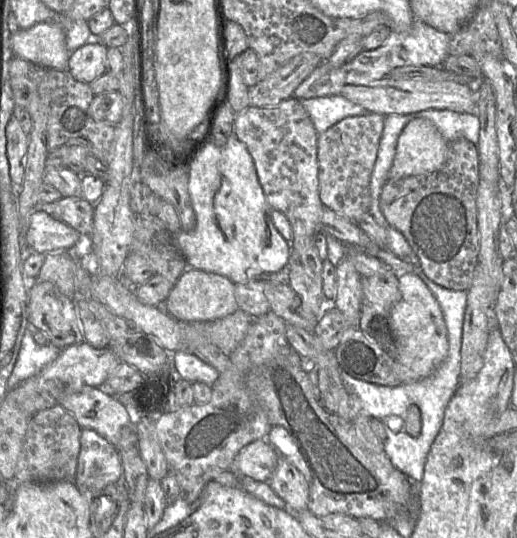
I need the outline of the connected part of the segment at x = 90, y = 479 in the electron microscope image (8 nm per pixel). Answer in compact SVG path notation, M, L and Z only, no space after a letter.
M82 428L75 484L81 491L99 492L116 484L123 474L117 449L102 435Z

